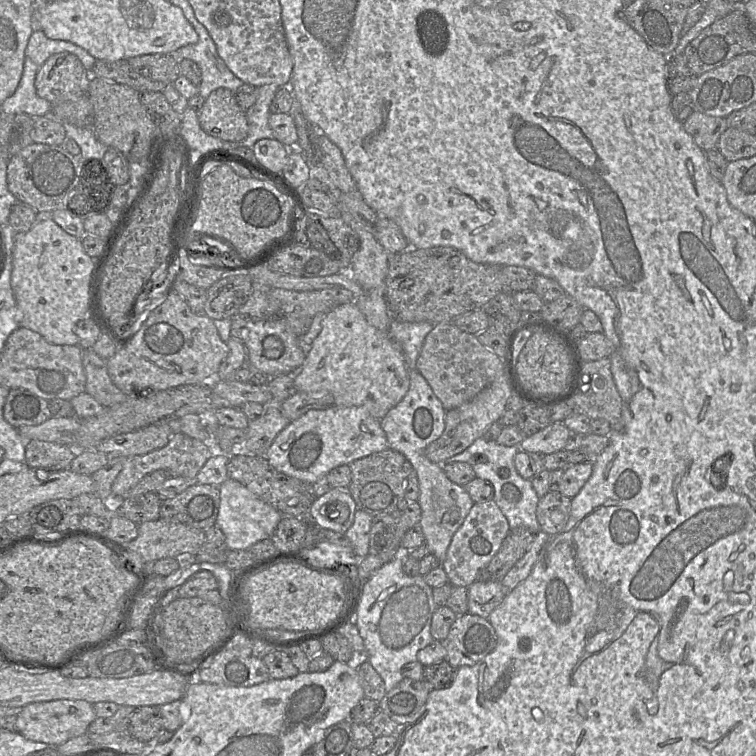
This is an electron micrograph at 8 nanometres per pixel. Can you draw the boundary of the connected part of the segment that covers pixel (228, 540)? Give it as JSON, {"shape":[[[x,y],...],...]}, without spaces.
{"shape":[[[226,479],[220,486],[220,505],[216,518],[217,526],[225,535],[225,546],[231,550],[247,550],[257,542],[270,539],[282,514],[240,482]]]}

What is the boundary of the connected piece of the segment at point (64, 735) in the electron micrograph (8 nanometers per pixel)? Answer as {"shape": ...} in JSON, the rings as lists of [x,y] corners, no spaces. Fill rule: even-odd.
{"shape":[[[60,699],[34,702],[15,711],[15,731],[26,739],[58,747],[72,738],[87,733],[89,725],[96,718],[93,704],[87,701]]]}

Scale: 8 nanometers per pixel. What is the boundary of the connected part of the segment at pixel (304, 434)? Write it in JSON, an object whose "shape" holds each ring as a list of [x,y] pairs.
{"shape":[[[330,406],[312,409],[291,421],[274,439],[266,452],[266,459],[279,472],[301,481],[315,484],[325,481],[326,475],[335,467],[349,465],[355,460],[388,449],[386,434],[380,420],[372,417],[363,407]]]}

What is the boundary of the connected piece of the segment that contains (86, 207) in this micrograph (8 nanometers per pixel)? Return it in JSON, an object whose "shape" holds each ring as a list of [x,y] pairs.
{"shape":[[[101,160],[83,161],[79,184],[68,203],[68,209],[81,217],[89,213],[105,213],[115,187],[110,182]]]}

